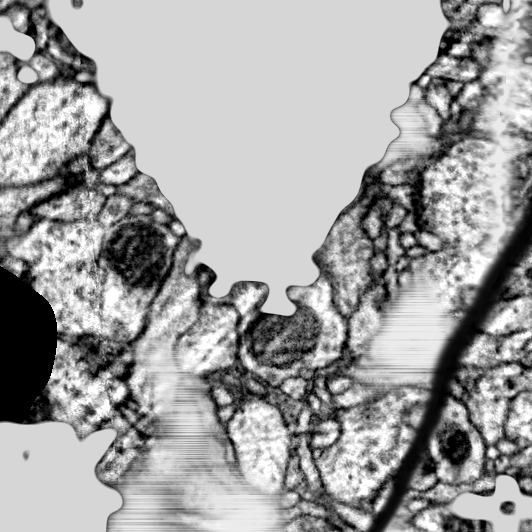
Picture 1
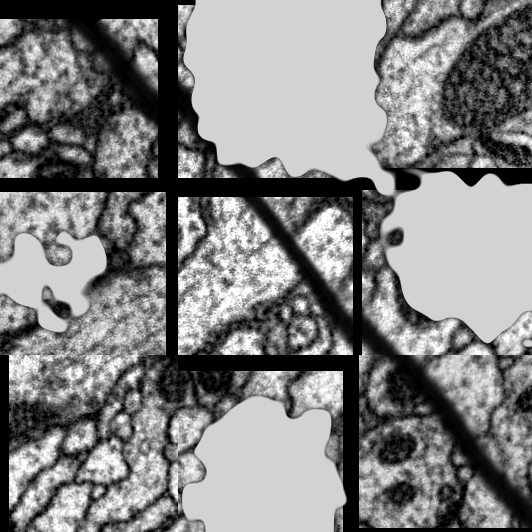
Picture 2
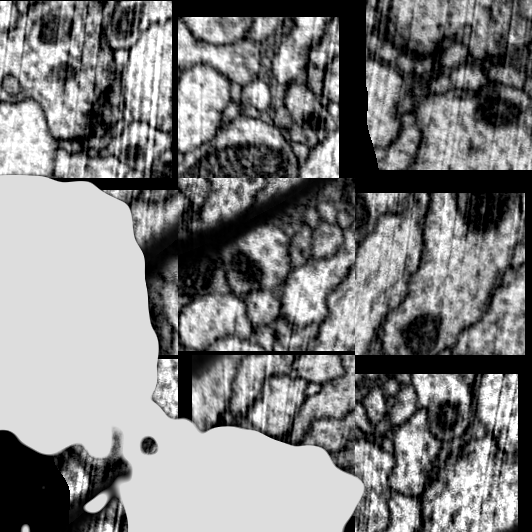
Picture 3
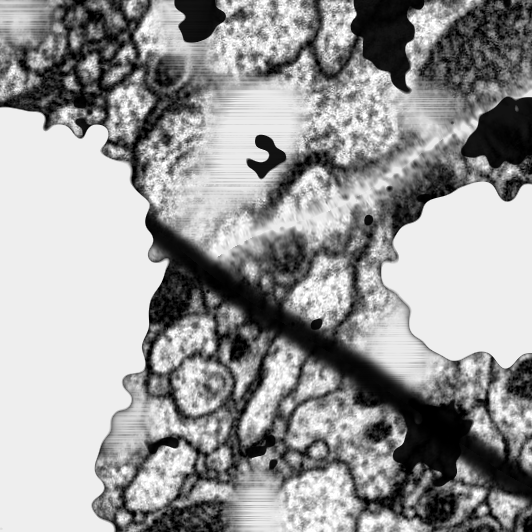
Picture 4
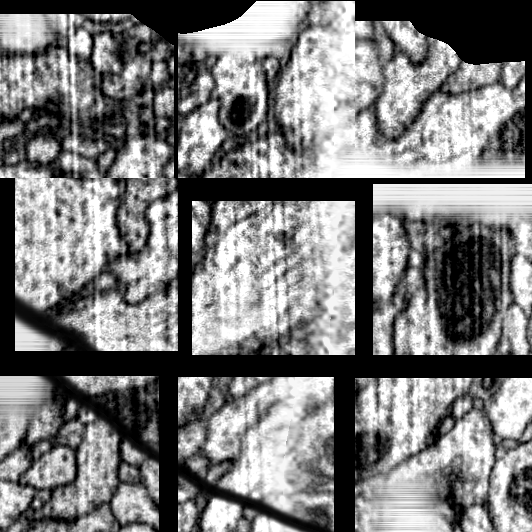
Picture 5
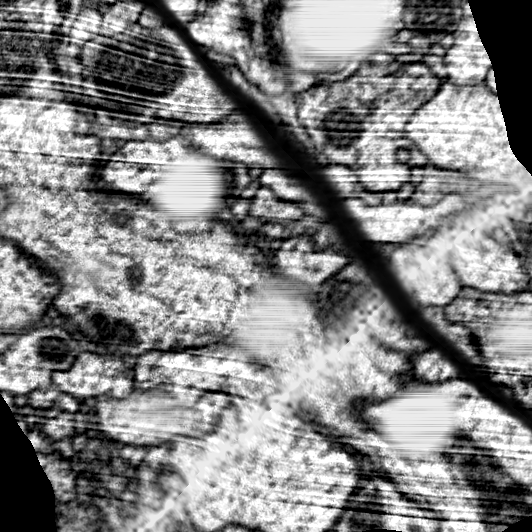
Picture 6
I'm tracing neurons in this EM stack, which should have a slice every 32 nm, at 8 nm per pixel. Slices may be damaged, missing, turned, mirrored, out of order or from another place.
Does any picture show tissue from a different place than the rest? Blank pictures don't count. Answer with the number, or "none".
1

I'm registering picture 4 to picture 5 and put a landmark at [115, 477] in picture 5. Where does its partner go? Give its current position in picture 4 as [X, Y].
[147, 391]

